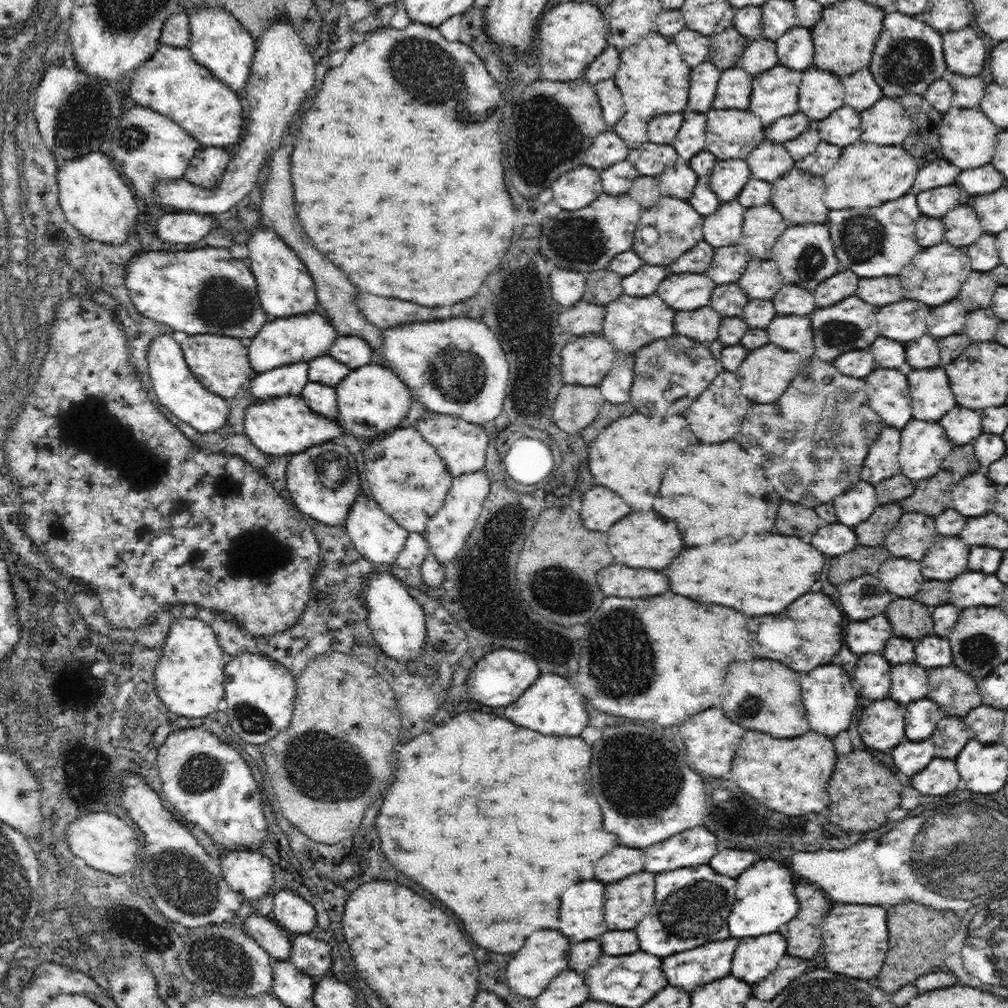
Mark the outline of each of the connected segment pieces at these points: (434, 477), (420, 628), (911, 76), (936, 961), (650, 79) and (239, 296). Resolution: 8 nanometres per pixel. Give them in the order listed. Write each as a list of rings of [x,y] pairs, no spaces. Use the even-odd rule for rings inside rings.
[[[405,424],[386,438],[370,440],[364,448],[364,458],[364,474],[373,499],[409,533],[423,534],[427,522],[442,508],[453,481],[453,476],[435,447],[422,438],[416,427]]]
[[[382,569],[375,573],[363,585],[363,601],[368,609],[368,628],[378,644],[376,649],[384,651],[384,654],[396,661],[417,661],[425,649],[427,630],[424,609],[408,589],[402,588],[401,581],[391,571]]]
[[[890,9],[884,18],[884,30],[875,44],[869,70],[882,89],[883,97],[900,100],[904,94],[923,96],[936,80],[945,77],[943,32],[932,28],[922,17]]]
[[[898,904],[886,906],[888,930],[890,930],[890,952],[878,974],[878,984],[884,992],[892,994],[898,988],[914,982],[922,974],[938,970],[936,966],[944,962],[945,944],[961,925],[961,918],[954,912],[932,910],[924,904]]]
[[[658,32],[645,34],[636,44],[619,52],[622,56],[615,82],[626,104],[628,113],[648,121],[664,113],[682,113],[688,106],[691,69],[682,60],[677,44]]]
[[[200,248],[200,250],[182,250],[176,252],[154,252],[144,250],[130,258],[124,270],[124,287],[136,308],[153,320],[171,326],[174,331],[197,334],[222,334],[236,338],[254,338],[256,332],[266,322],[266,314],[260,306],[256,279],[248,268],[247,260],[236,260],[230,256],[228,248]]]

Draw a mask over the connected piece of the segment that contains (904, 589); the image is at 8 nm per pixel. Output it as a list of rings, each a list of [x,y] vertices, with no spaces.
[[[891,555],[879,568],[881,583],[894,597],[912,598],[925,581],[922,576],[920,562],[906,558],[895,558]]]

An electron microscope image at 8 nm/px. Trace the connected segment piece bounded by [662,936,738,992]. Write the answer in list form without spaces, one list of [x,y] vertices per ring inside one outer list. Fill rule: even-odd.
[[[732,936],[720,942],[706,942],[694,950],[664,958],[662,970],[672,986],[692,992],[696,986],[704,986],[730,974],[730,962],[737,944],[738,940]]]

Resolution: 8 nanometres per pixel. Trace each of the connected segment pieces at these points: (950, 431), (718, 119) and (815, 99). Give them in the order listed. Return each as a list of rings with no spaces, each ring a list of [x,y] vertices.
[[[956,406],[948,411],[939,423],[945,428],[948,438],[956,445],[968,444],[974,442],[983,433],[982,416],[976,410],[968,410],[962,406]]]
[[[714,109],[707,112],[705,149],[719,160],[746,158],[765,140],[761,118],[749,109]]]
[[[814,65],[803,71],[799,88],[799,110],[806,114],[813,123],[821,121],[842,107],[844,97],[845,90],[838,76],[831,74],[830,71],[818,70]]]

